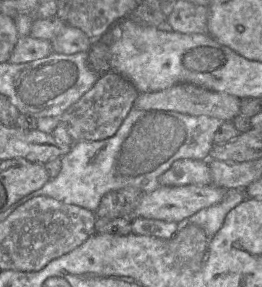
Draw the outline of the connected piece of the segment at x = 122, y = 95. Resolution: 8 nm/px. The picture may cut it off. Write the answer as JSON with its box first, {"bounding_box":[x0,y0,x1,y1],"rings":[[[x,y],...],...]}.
{"bounding_box":[59,70,139,143],"rings":[[[110,70],[100,75],[94,86],[71,105],[59,119],[74,143],[107,139],[116,134],[138,96],[139,92],[131,82]]]}

